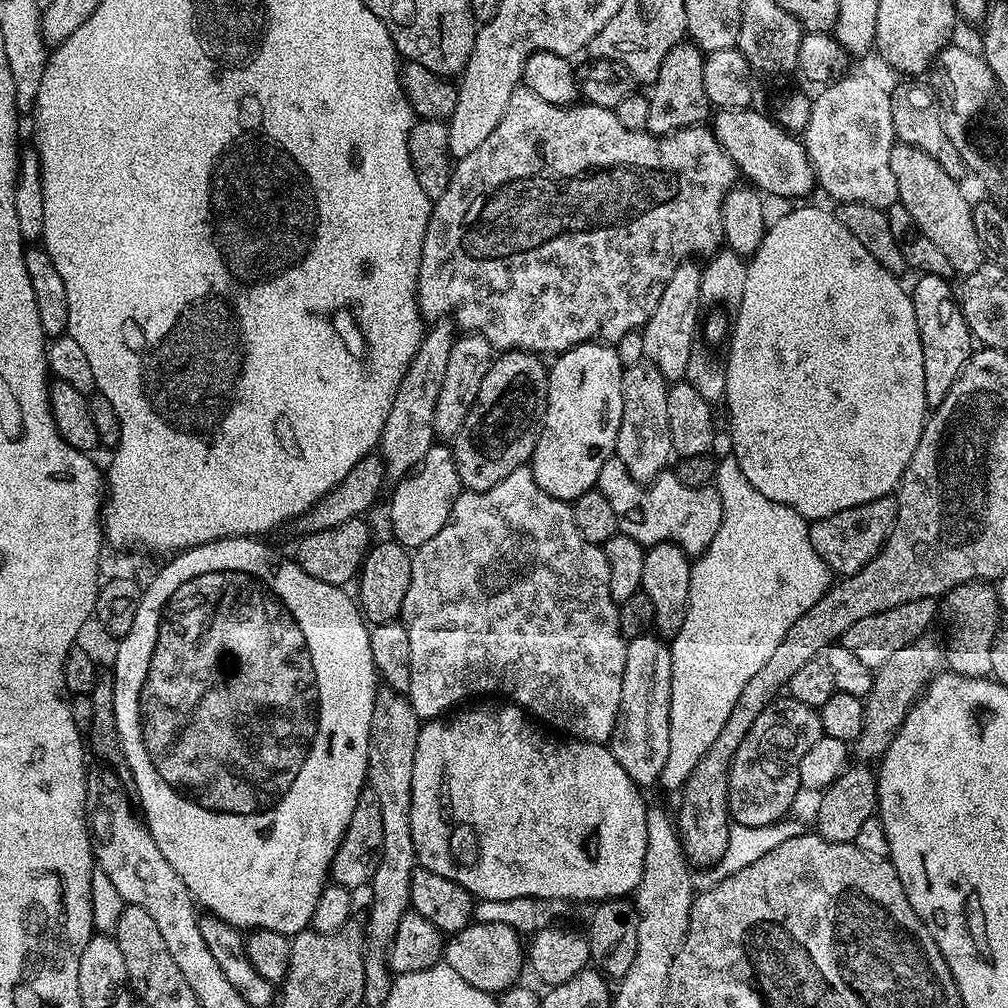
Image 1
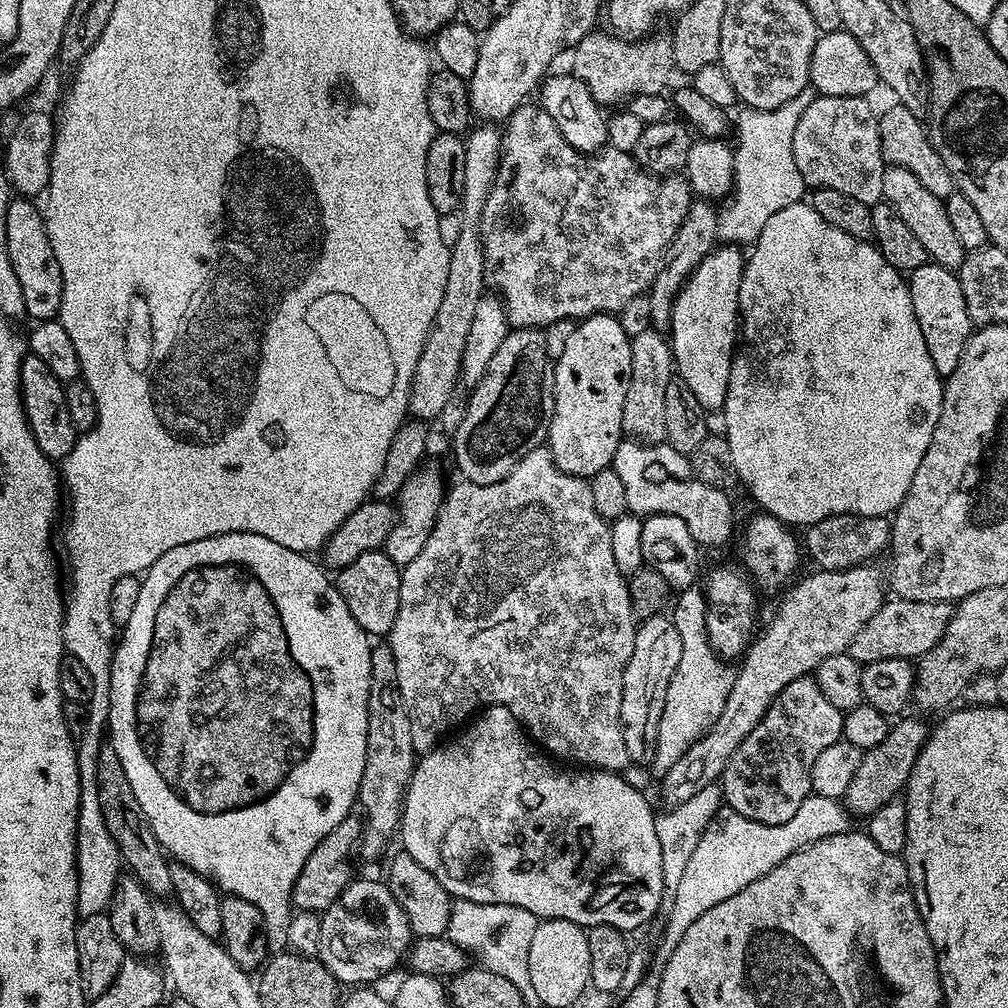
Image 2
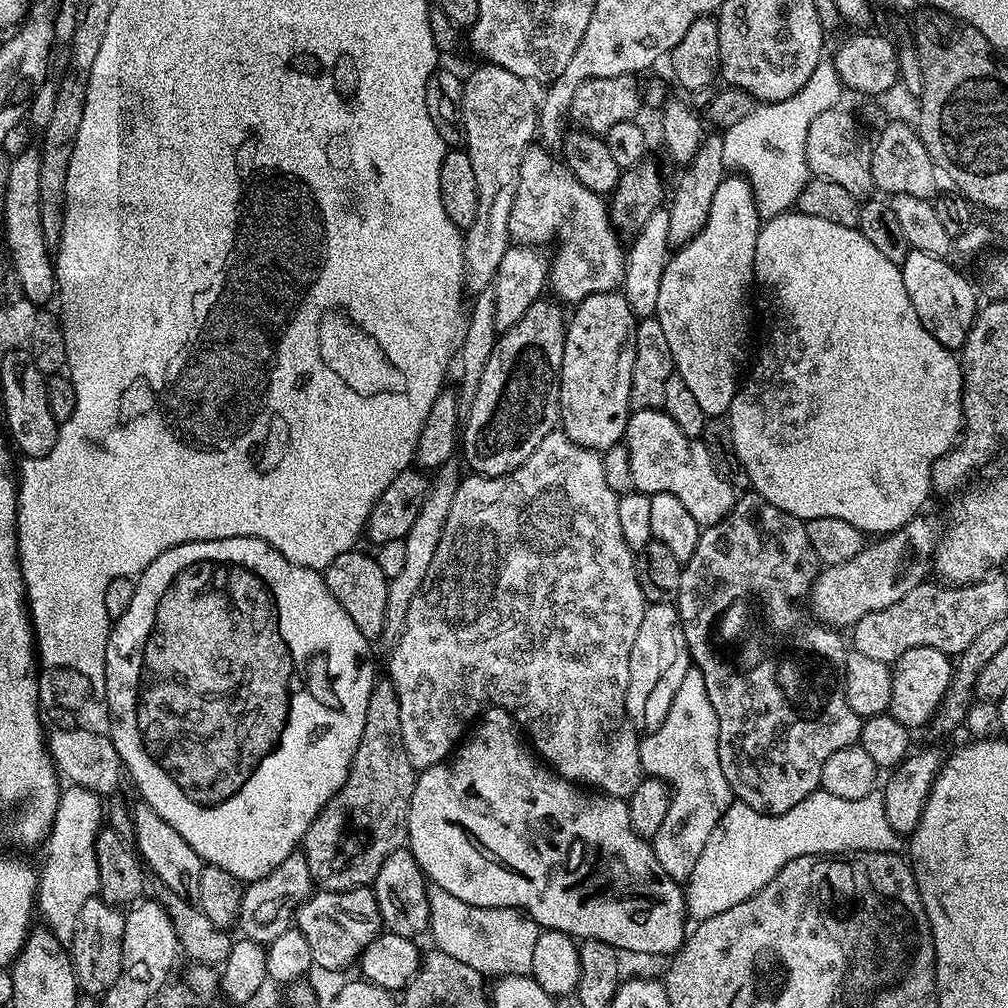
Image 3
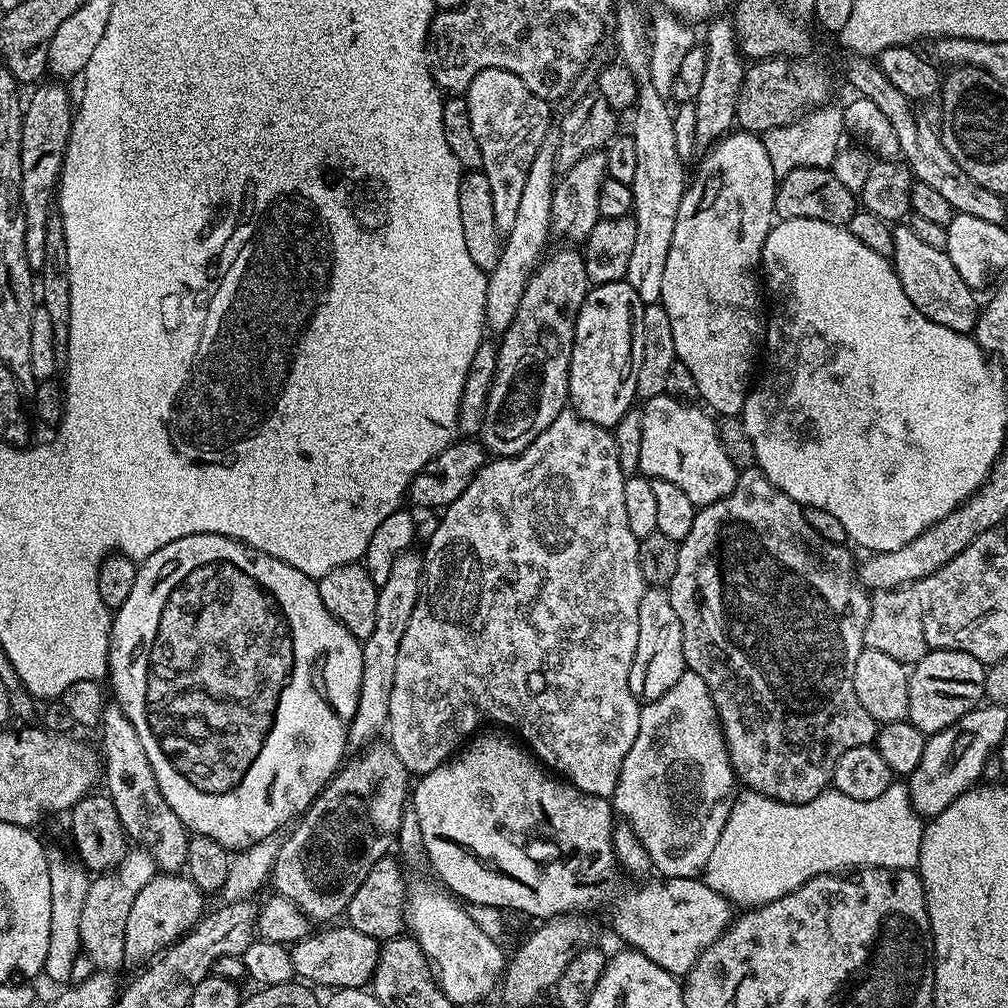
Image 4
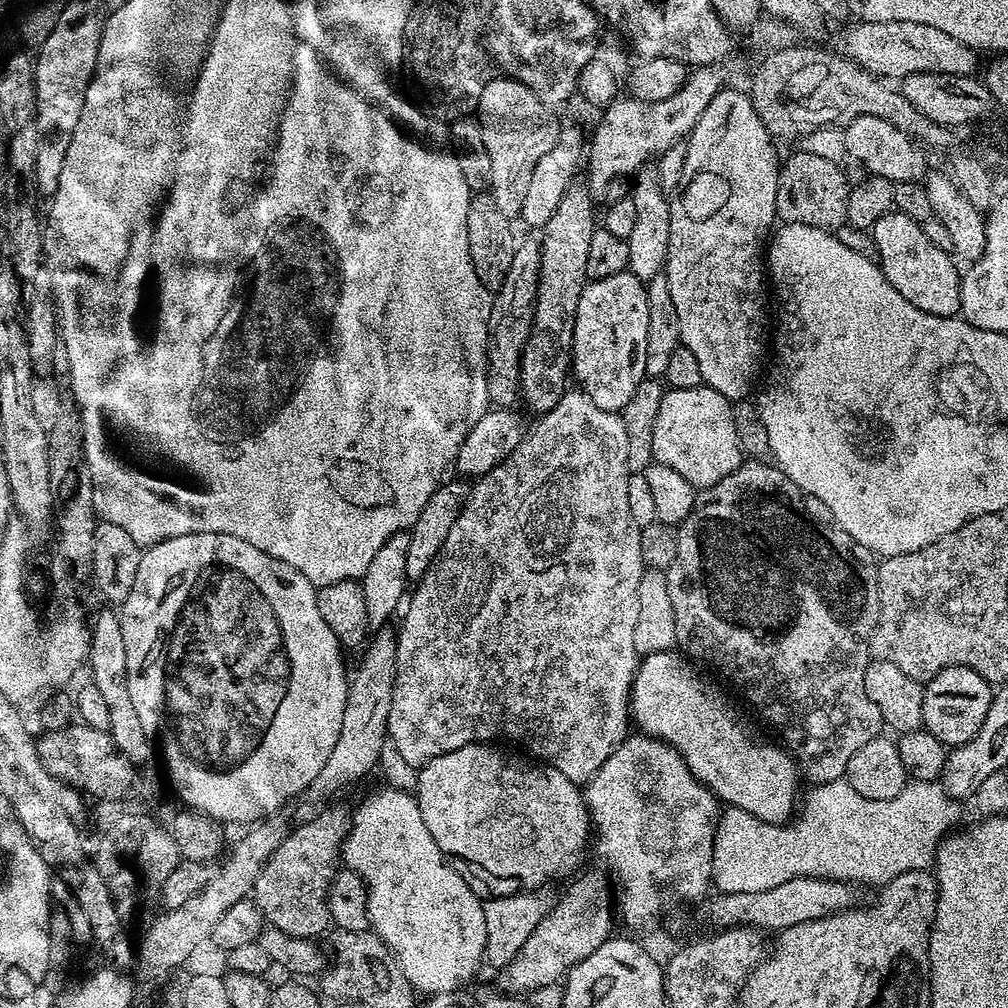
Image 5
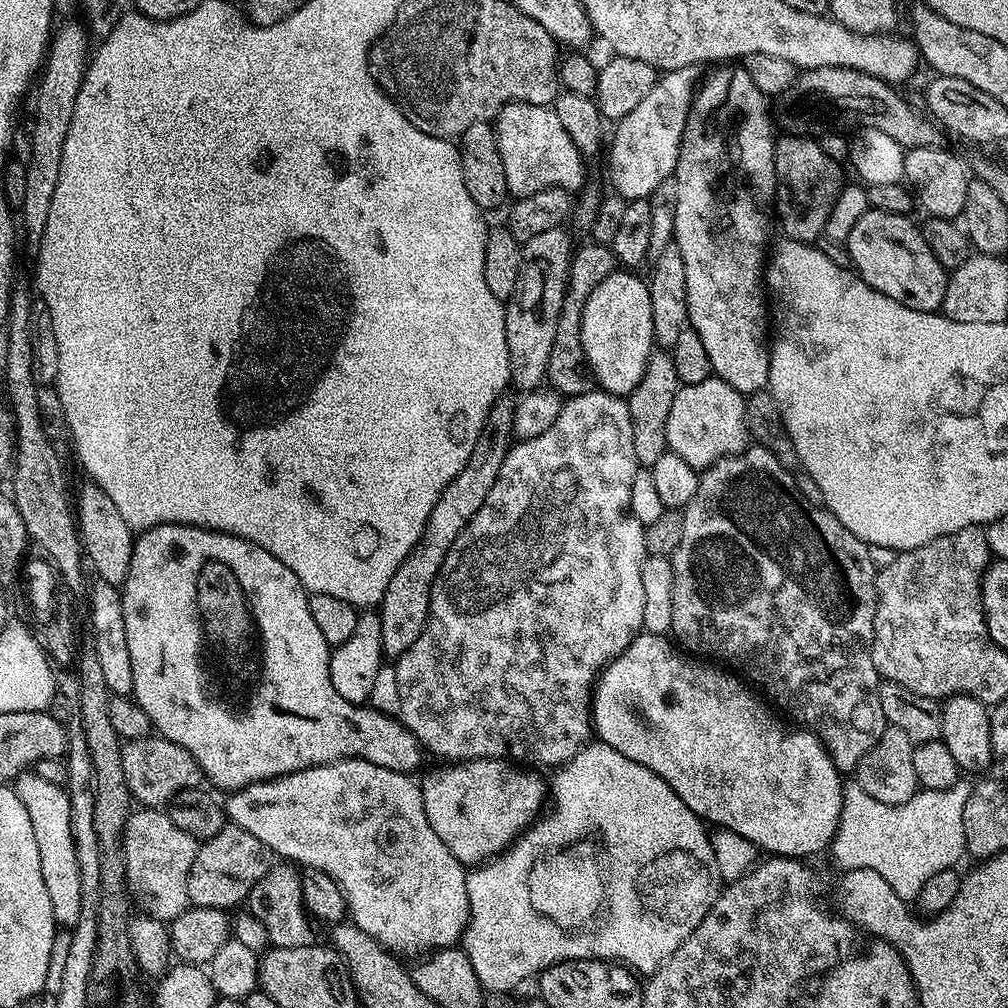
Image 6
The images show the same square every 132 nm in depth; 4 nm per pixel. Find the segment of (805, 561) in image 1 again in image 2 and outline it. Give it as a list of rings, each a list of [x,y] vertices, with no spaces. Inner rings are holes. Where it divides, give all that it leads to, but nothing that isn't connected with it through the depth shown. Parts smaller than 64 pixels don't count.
[[[696,586],[683,589],[670,608],[670,619],[682,638],[682,658],[678,658],[678,670],[674,670],[670,690],[666,690],[666,706],[662,706],[656,753],[651,762],[653,769],[665,770],[674,766],[692,743],[707,734],[718,721],[730,694],[734,672],[727,668],[729,665],[717,655],[708,640],[705,611],[705,593]]]

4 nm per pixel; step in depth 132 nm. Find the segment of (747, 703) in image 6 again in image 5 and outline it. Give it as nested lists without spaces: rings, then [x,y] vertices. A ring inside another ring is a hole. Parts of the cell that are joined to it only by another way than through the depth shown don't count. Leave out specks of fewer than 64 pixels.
[[[669,650],[666,652],[650,652],[647,653],[639,661],[638,671],[636,674],[636,683],[632,686],[632,702],[630,705],[630,716],[634,721],[635,727],[636,724],[641,733],[646,736],[654,736],[657,740],[664,741],[665,744],[668,744],[674,750],[678,750],[681,756],[684,757],[686,766],[695,774],[700,781],[705,784],[712,793],[715,794],[717,800],[723,802],[725,805],[731,806],[733,808],[741,808],[746,810],[750,814],[754,814],[756,818],[766,822],[767,824],[783,824],[791,819],[793,819],[794,813],[798,808],[798,796],[796,800],[796,791],[799,790],[800,784],[802,785],[802,773],[795,760],[792,759],[791,752],[785,750],[779,743],[767,740],[742,713],[736,709],[736,704],[719,688],[721,685],[719,683],[711,684],[702,673],[699,672],[701,669],[697,667],[691,659],[685,658],[679,651]]]

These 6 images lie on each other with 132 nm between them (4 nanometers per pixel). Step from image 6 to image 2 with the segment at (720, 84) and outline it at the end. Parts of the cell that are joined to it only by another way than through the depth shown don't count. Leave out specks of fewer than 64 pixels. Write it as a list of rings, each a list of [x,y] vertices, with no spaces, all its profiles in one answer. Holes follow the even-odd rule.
[[[717,246],[690,274],[672,307],[670,343],[675,375],[698,398],[705,413],[723,409],[732,357],[738,348],[740,279],[746,256],[739,247]]]

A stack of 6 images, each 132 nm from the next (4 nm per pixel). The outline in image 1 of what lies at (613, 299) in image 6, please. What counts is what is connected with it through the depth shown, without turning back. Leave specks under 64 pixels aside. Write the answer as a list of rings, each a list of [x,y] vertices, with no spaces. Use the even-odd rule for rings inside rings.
[[[608,342],[579,344],[559,353],[548,368],[548,397],[540,426],[540,437],[532,451],[530,467],[534,482],[559,500],[575,502],[579,496],[593,491],[604,463],[616,450],[618,426],[622,422],[622,378],[624,364],[615,347]]]

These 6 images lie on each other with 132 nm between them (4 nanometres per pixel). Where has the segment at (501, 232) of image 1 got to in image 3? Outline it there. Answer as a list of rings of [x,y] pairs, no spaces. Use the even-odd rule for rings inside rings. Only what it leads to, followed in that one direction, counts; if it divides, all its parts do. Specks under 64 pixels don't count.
[[[532,146],[522,158],[508,235],[524,246],[548,246],[544,244],[560,235],[556,256],[554,252],[550,260],[548,284],[557,301],[575,306],[594,294],[615,292],[623,285],[626,248],[620,245],[621,237],[608,216],[609,201],[582,186],[567,164],[548,152],[547,147]]]

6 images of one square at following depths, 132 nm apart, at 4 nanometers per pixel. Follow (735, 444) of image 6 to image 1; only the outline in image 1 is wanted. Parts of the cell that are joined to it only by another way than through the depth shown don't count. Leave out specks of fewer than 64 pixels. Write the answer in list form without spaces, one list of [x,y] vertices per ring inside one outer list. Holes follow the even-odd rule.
[[[615,454],[602,466],[595,491],[602,493],[606,502],[614,506],[619,535],[634,538],[634,542],[645,546],[669,540],[689,557],[695,558],[708,549],[710,542],[714,542],[714,534],[718,534],[718,526],[722,526],[722,498],[715,487],[691,488],[672,470],[661,472],[645,486],[630,478],[626,466],[622,466]]]

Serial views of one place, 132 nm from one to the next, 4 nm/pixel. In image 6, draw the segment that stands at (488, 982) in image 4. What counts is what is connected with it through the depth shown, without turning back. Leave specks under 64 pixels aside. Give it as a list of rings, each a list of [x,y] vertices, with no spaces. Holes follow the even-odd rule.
[[[349,758],[347,760],[335,760],[333,764],[319,764],[313,768],[307,768],[301,772],[291,772],[285,776],[276,776],[273,780],[259,780],[256,784],[247,784],[245,788],[238,788],[227,793],[228,800],[223,801],[227,819],[254,834],[258,842],[262,842],[269,853],[283,858],[296,866],[322,870],[322,874],[330,874],[334,882],[342,890],[342,894],[348,903],[348,916],[351,923],[358,925],[370,938],[374,938],[383,948],[391,950],[393,953],[400,952],[420,952],[428,954],[433,950],[450,948],[461,943],[464,928],[468,925],[468,895],[466,894],[466,875],[465,865],[450,854],[446,842],[434,834],[434,826],[426,818],[426,806],[422,802],[419,783],[411,775],[403,772],[396,772],[393,768],[385,768],[383,764],[372,764],[363,758]]]

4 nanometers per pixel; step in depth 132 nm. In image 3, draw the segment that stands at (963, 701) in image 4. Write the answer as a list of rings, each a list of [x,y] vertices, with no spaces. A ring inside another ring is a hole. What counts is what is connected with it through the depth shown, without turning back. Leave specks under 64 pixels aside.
[[[914,646],[914,650],[906,650],[906,654],[902,654],[902,658],[891,665],[892,679],[888,681],[890,715],[898,718],[898,722],[902,722],[902,726],[909,730],[923,729],[939,710],[950,686],[953,665],[954,660],[949,653],[934,650],[930,646]]]

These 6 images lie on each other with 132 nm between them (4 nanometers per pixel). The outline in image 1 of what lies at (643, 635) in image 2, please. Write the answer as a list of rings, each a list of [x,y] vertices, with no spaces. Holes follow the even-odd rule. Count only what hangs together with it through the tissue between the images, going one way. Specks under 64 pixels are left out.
[[[645,634],[635,636],[627,641],[626,666],[622,674],[622,702],[618,710],[616,725],[612,731],[610,747],[614,758],[618,758],[618,766],[630,774],[634,783],[641,786],[656,784],[662,774],[662,766],[666,766],[666,754],[670,754],[670,682],[672,681],[672,653],[669,645],[659,635]]]

